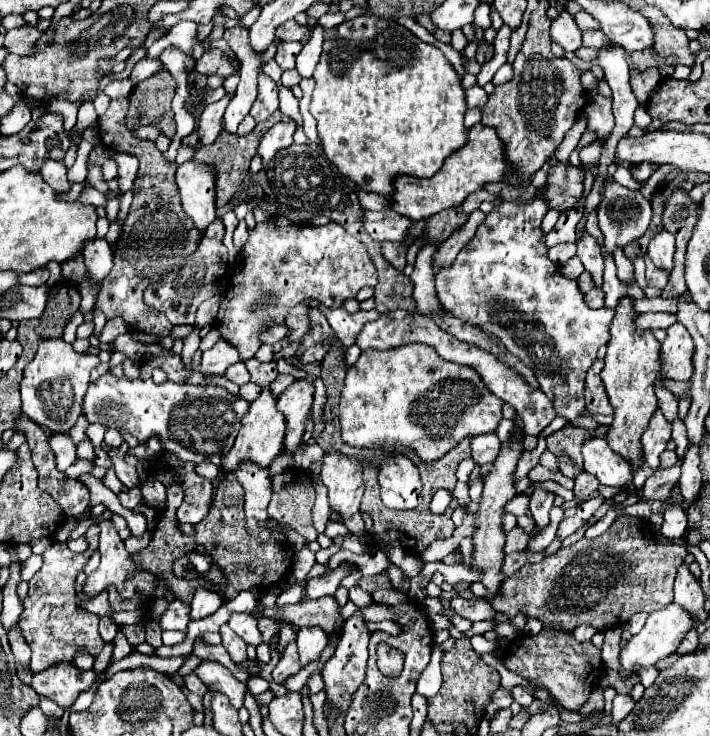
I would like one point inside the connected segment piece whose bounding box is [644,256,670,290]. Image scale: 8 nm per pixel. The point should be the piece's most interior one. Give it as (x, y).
(656, 277)

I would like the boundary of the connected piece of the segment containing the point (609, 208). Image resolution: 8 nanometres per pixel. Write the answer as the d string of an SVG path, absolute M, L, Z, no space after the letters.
M614 180L604 184L604 196L600 198L596 212L598 212L600 230L602 230L602 236L604 236L604 248L610 256L614 254L616 248L624 248L630 242L642 238L644 232L648 230L648 224L650 224L650 218L652 218L650 202L638 190L630 190L626 186L620 186Z

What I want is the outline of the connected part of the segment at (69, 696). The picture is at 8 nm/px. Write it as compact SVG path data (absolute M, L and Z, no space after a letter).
M58 662L56 666L34 674L30 686L62 708L68 708L74 704L80 692L90 690L94 678L94 670L80 670L72 662Z

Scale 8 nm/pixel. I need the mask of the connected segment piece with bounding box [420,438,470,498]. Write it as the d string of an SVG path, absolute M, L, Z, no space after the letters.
M464 438L464 442L458 442L444 458L420 466L420 478L422 478L422 496L430 498L438 488L446 488L448 492L454 492L456 486L456 466L460 460L470 458L470 438Z

